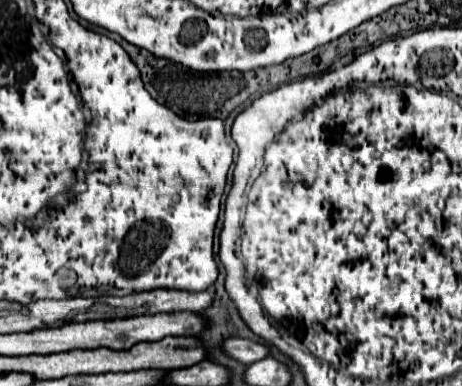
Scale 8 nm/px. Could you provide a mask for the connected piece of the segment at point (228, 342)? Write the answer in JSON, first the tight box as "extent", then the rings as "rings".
{"extent":[221,337,269,363],"rings":[[[229,337],[221,343],[221,349],[227,357],[239,361],[239,363],[255,363],[263,357],[269,355],[269,349],[265,345],[259,345],[259,343],[253,343],[249,339],[241,339],[241,337]]]}

